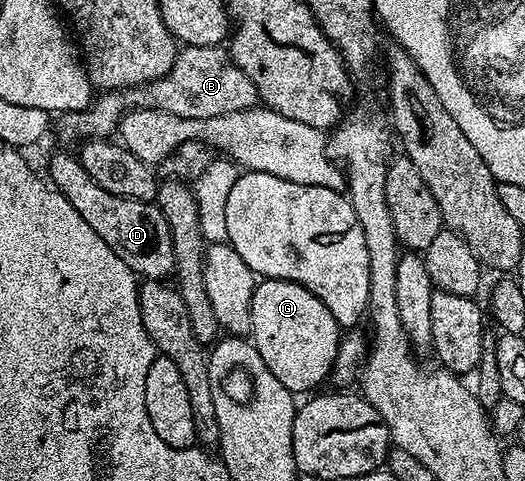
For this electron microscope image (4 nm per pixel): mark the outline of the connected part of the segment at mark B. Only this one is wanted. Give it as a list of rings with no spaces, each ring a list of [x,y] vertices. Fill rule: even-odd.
[[[222,45],[217,46],[183,46],[175,55],[175,63],[169,67],[167,74],[160,78],[154,78],[151,82],[145,82],[125,90],[109,90],[100,93],[94,99],[93,105],[85,110],[74,110],[72,114],[63,114],[59,122],[59,138],[63,142],[82,143],[88,138],[107,138],[118,127],[119,119],[128,110],[142,108],[144,110],[160,110],[169,112],[173,116],[185,116],[186,118],[208,118],[209,116],[225,116],[229,112],[241,112],[242,110],[256,109],[259,102],[257,88],[253,88],[253,80],[237,68],[237,64],[231,61],[231,55]]]

